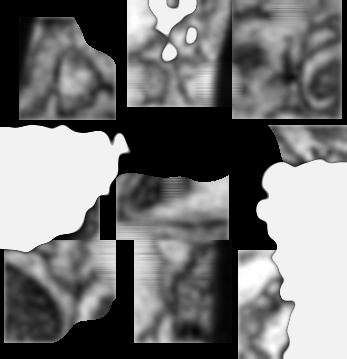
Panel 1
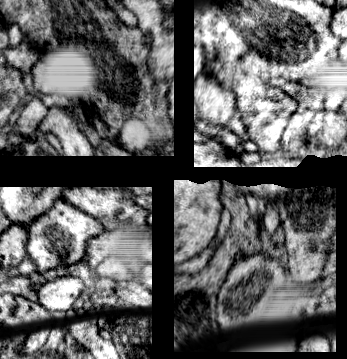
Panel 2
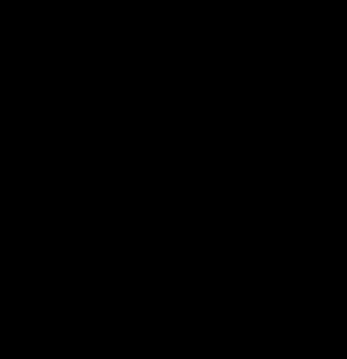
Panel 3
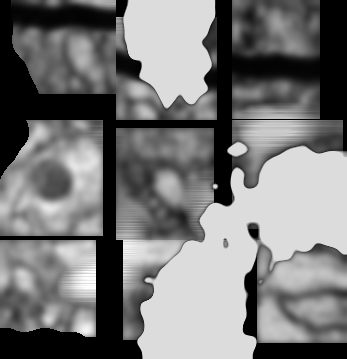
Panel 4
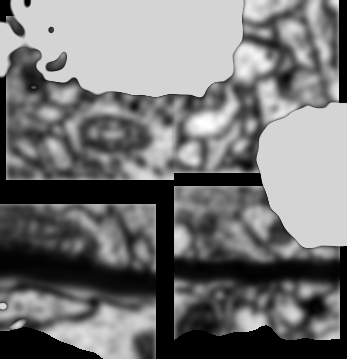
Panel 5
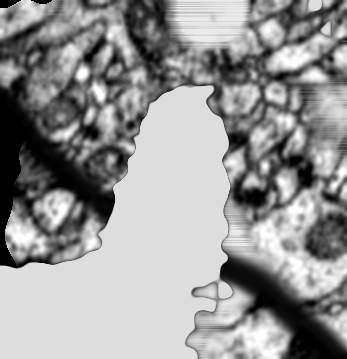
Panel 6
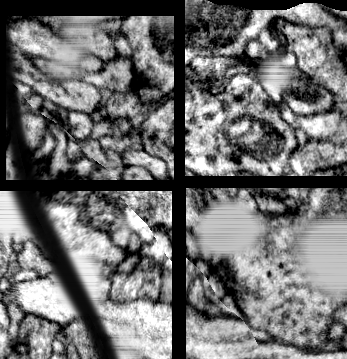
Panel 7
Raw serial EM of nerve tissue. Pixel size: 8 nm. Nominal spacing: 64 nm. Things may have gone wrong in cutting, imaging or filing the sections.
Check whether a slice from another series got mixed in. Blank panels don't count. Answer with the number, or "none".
none

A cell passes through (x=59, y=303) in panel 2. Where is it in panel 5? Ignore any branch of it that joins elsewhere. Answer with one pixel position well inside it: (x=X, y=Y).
(x=242, y=59)

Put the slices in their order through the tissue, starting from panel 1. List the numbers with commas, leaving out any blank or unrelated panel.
1, 6, 7, 4, 5, 2

